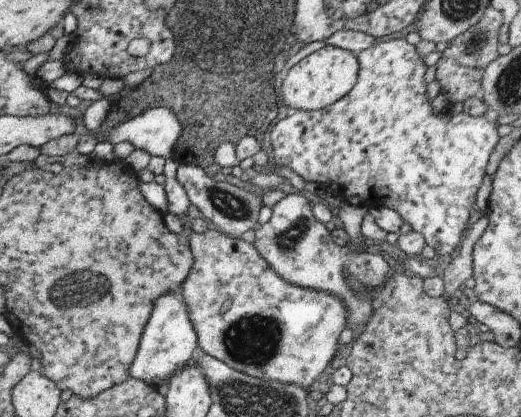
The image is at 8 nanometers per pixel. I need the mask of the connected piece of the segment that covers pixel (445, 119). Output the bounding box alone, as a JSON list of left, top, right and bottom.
[269,38,499,256]

